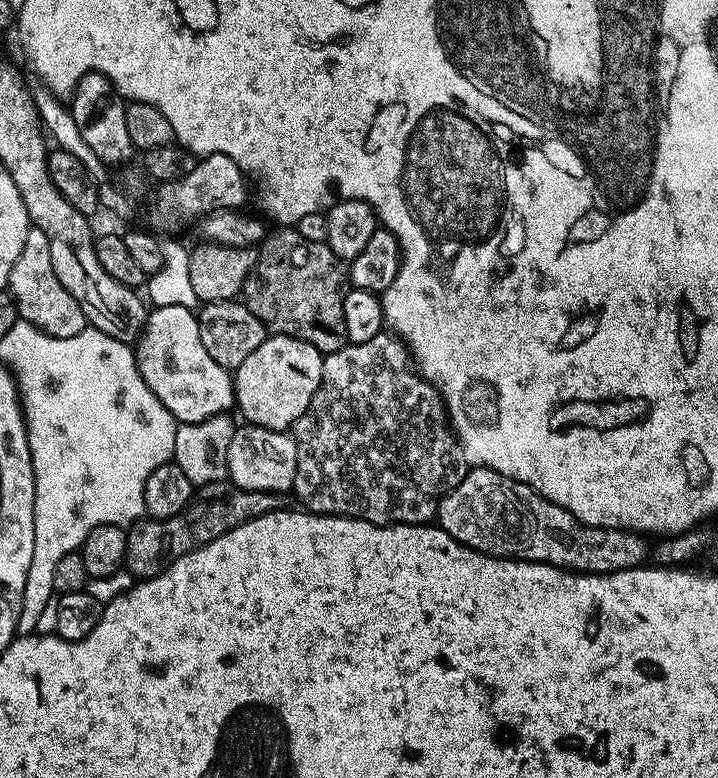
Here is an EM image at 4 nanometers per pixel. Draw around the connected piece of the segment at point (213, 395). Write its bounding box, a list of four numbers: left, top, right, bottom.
[134,305,236,424]

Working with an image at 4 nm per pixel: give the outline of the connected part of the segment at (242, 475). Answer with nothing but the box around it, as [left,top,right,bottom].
[226,423,298,493]

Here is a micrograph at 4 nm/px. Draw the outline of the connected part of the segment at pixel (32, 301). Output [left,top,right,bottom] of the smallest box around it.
[7,226,86,338]

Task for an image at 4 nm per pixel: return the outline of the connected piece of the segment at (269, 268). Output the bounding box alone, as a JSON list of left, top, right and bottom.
[242,226,348,354]

